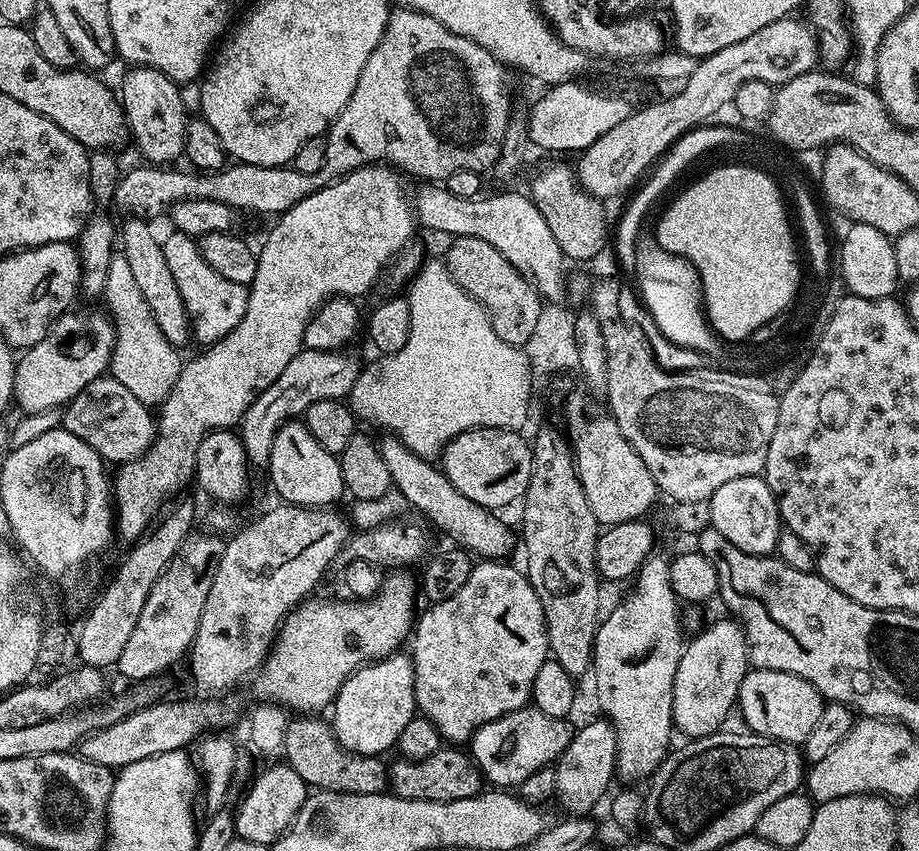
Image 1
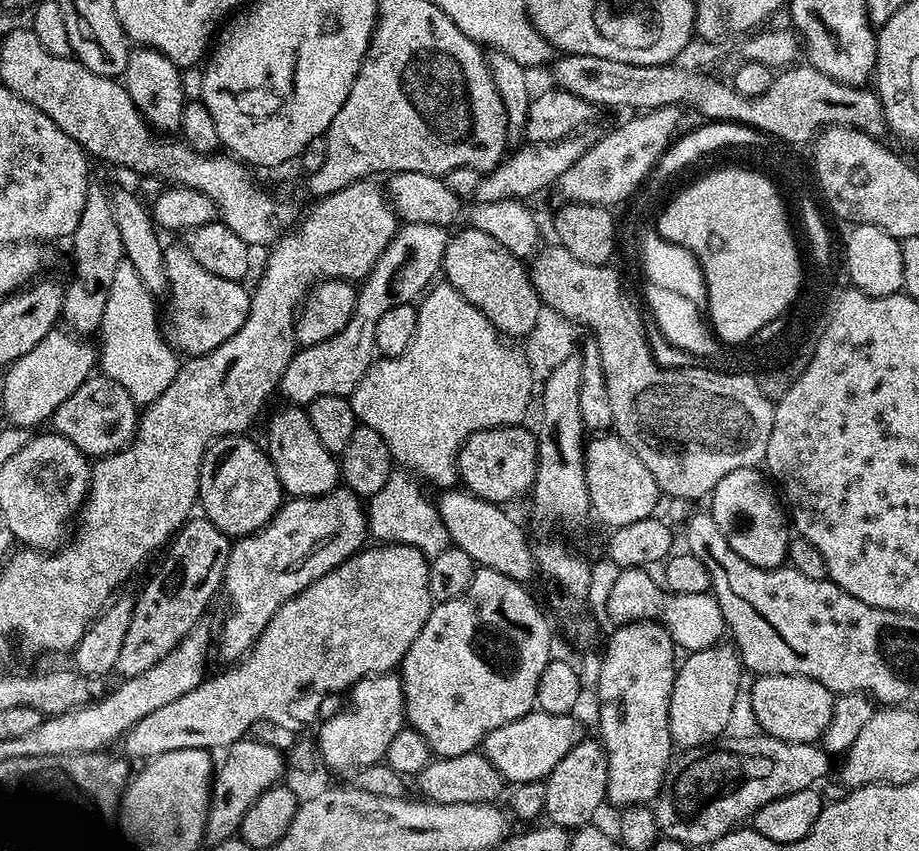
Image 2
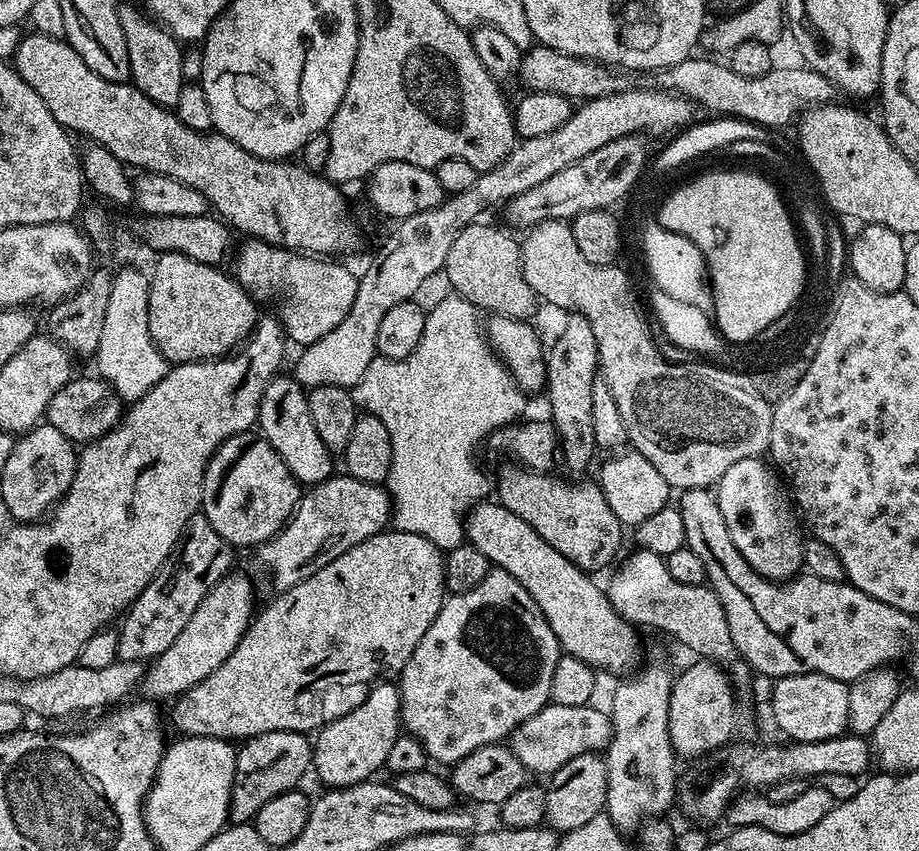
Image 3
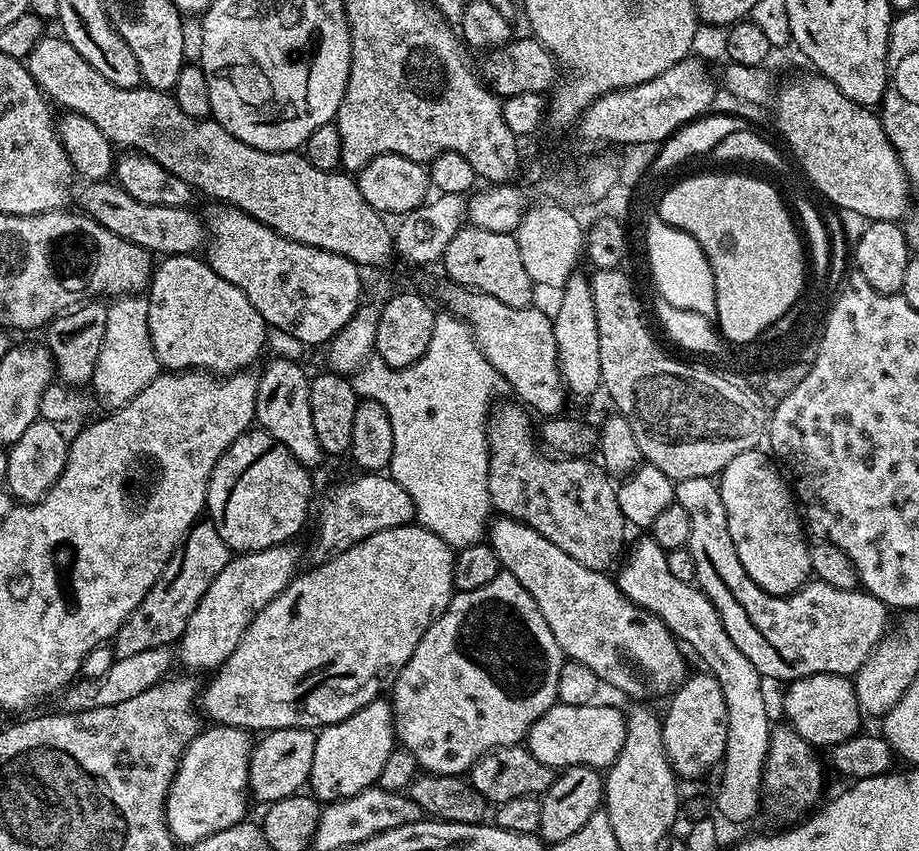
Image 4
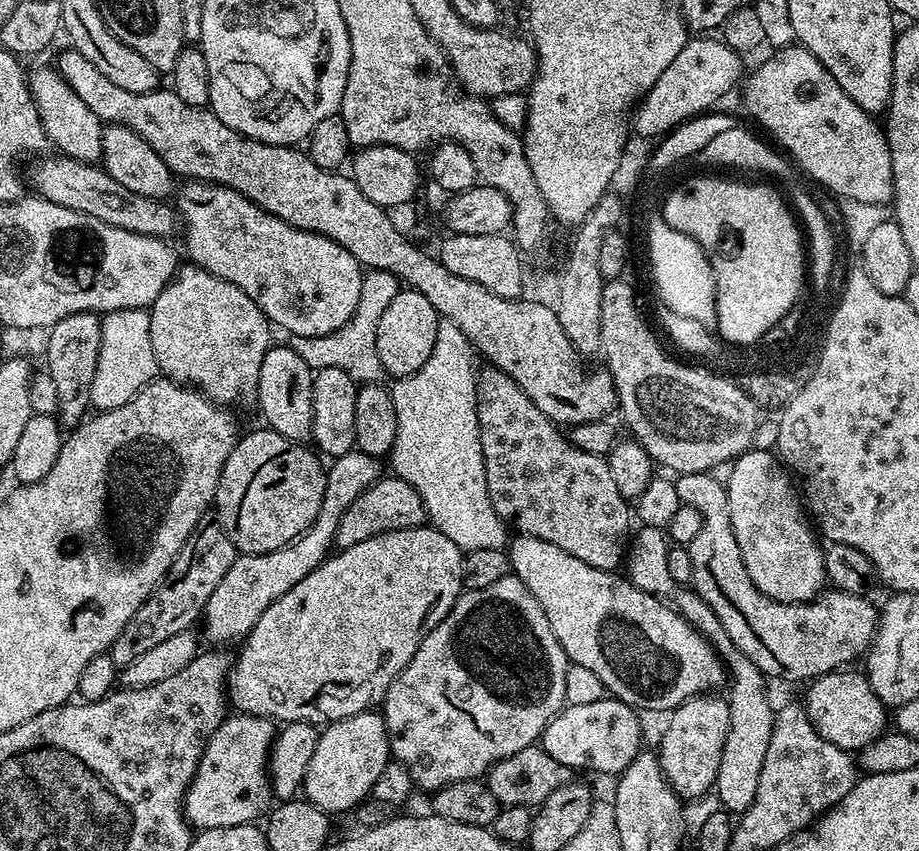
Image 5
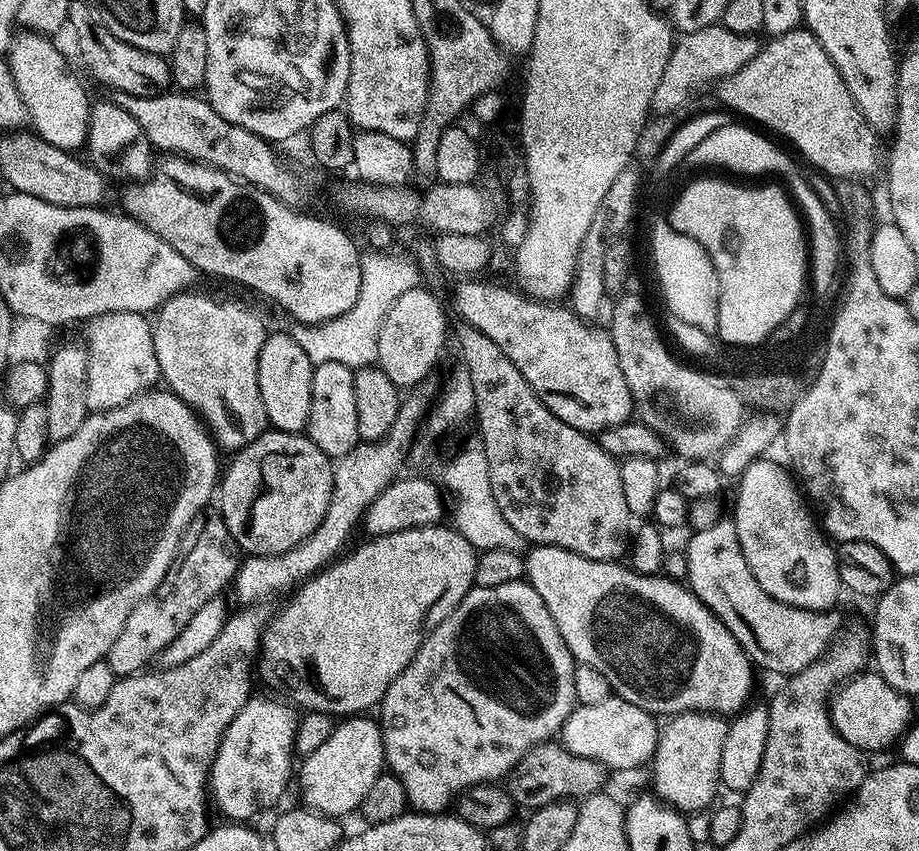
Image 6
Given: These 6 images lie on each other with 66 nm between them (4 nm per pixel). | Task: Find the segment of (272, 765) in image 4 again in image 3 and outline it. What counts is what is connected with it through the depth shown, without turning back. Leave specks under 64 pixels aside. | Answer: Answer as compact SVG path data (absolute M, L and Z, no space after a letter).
M264 732L260 736L245 739L239 745L236 752L236 773L240 776L240 800L236 800L236 815L230 818L232 824L243 824L251 821L256 815L256 809L266 803L270 798L277 796L279 792L286 792L297 787L296 784L304 776L304 771L309 771L312 764L314 744L303 732Z

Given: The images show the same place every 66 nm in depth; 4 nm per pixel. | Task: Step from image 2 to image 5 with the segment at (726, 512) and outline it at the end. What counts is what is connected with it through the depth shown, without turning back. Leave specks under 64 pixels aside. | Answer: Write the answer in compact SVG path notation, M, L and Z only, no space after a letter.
M752 448L733 461L733 468L725 485L731 526L747 573L760 592L772 600L803 603L813 599L816 594L814 592L825 583L823 551L818 544L816 546L815 533L809 531L807 515L791 475L782 467L777 455L770 450L769 452Z

